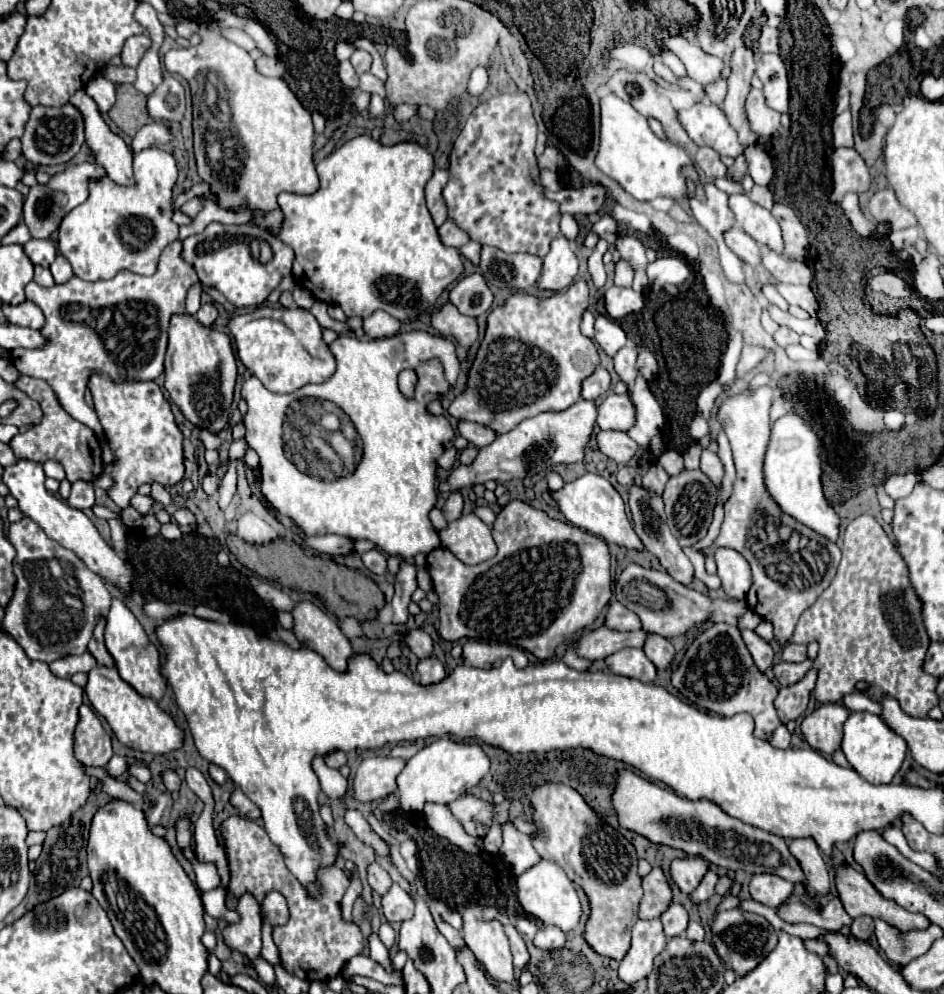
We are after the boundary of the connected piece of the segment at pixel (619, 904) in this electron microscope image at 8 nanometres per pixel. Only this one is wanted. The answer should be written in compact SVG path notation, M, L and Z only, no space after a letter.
M542 783L540 787L536 787L532 791L530 805L534 809L532 817L534 817L534 823L538 829L538 835L530 835L534 849L540 855L562 855L560 865L572 869L570 871L572 881L576 885L580 885L590 899L592 915L586 923L584 939L600 955L622 961L630 947L630 929L638 919L638 903L642 899L642 887L640 887L642 881L638 877L638 855L636 855L634 845L628 839L624 839L614 827L604 823L596 815L596 811L592 811L592 807L588 807L584 797L576 789L564 787L564 783Z

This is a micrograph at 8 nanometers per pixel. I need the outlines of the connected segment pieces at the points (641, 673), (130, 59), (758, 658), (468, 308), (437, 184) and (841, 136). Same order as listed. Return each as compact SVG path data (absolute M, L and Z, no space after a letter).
M626 647L606 659L606 665L612 673L638 679L642 683L652 683L656 679L656 667L654 663L644 655L642 649Z
M136 35L136 37L130 37L126 43L124 43L124 49L122 49L122 63L128 65L128 67L136 67L144 55L144 51L152 45L152 41L148 39L148 35Z
M742 629L742 639L744 639L748 651L752 653L752 659L754 659L754 663L756 663L756 667L760 671L766 671L768 667L772 667L774 651L772 651L772 647L770 647L768 641L764 641L762 637L758 637L750 629Z
M480 273L462 277L450 289L450 303L454 303L458 311L468 317L478 317L486 313L492 307L492 301L494 301L494 295Z
M436 169L434 177L426 185L426 201L428 201L428 209L432 213L432 219L434 219L436 227L440 227L448 219L444 199L442 199L442 189L444 189L446 183L448 183L448 171L446 169Z
M850 109L840 113L834 119L832 135L834 135L834 147L854 147L854 139L852 139L852 113L850 113Z

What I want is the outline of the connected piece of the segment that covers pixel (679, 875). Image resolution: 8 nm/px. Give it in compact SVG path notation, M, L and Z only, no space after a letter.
M684 857L684 859L674 859L670 865L670 875L672 881L684 891L684 893L692 893L698 883L702 881L702 877L708 871L708 863L700 857Z

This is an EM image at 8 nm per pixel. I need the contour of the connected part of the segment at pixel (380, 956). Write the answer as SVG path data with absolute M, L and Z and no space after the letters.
M376 933L370 935L370 957L372 957L376 963L380 963L388 973L394 971L394 963L392 963L392 959L390 959L390 955L388 955L388 949L382 945L382 941L378 939Z

